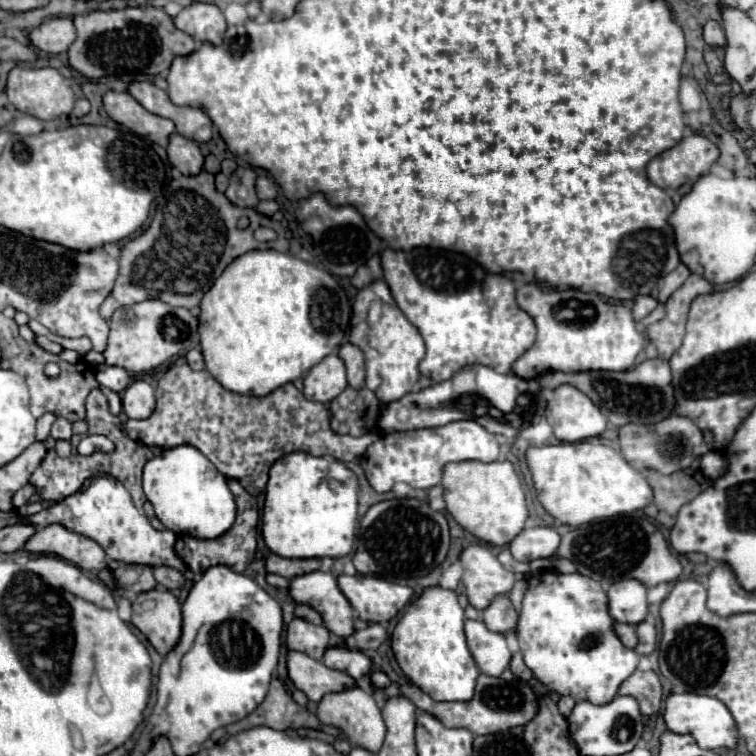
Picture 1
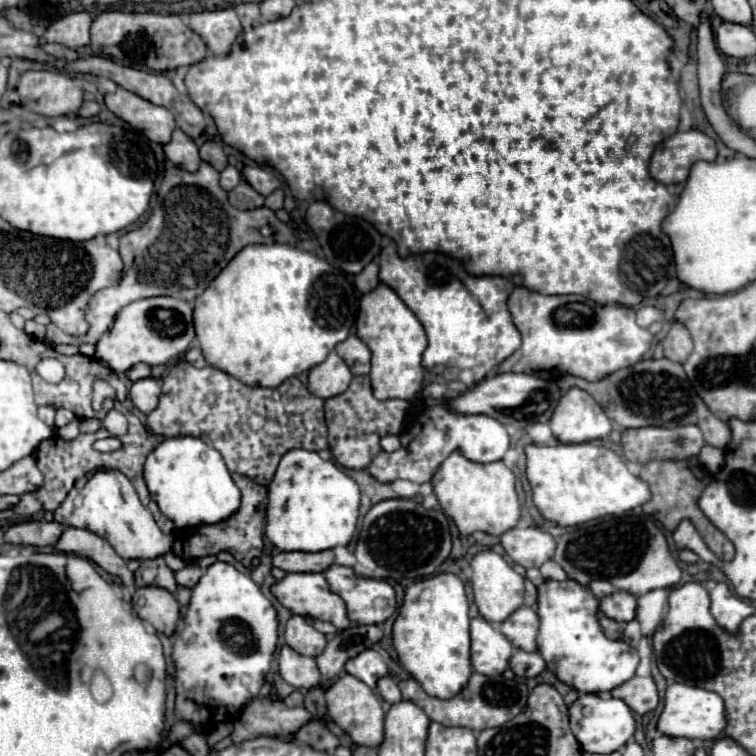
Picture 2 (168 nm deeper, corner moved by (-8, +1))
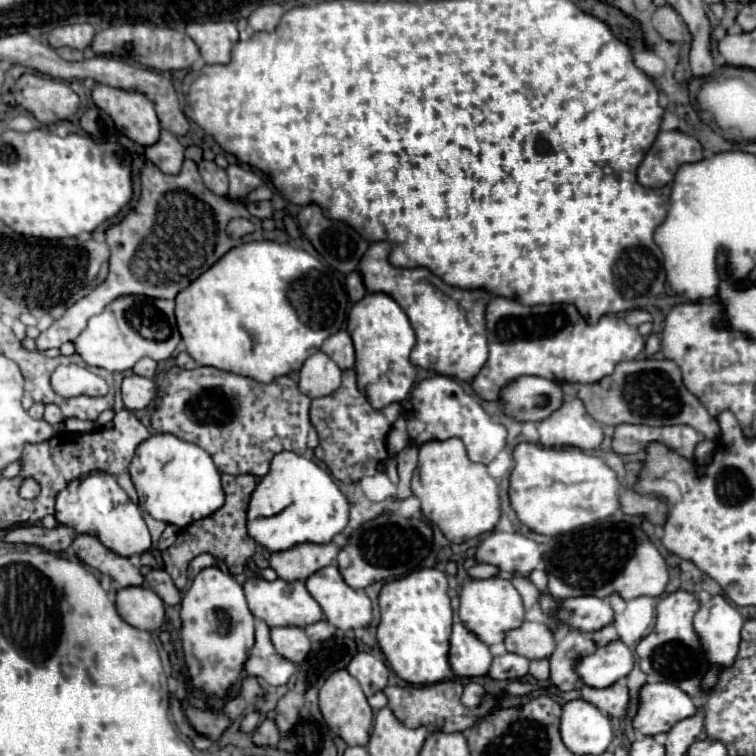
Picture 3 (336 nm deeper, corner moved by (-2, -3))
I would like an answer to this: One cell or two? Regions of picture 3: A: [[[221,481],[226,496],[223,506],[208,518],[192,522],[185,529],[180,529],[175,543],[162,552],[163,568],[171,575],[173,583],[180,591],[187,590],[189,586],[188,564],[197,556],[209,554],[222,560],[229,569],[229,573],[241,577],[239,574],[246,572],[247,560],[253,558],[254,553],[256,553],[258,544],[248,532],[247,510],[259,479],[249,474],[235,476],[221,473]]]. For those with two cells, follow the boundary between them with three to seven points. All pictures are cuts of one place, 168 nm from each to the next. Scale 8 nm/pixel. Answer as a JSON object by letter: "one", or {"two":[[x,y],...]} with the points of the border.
{"A":"one"}

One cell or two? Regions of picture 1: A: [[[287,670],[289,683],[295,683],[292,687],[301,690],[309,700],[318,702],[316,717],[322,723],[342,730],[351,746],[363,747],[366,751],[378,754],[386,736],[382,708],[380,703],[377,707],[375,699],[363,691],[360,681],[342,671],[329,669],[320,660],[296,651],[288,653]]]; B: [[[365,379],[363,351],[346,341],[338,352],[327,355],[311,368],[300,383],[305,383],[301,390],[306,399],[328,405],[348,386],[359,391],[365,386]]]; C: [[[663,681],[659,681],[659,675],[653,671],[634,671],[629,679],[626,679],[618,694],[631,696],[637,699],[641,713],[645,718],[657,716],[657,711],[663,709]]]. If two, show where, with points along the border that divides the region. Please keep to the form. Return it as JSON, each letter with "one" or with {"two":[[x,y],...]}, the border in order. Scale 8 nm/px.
{"A":{"two":[[359,685],[338,692],[327,692],[318,702]]},"B":{"two":[[338,352],[338,356],[344,363],[348,385]]},"C":"one"}

